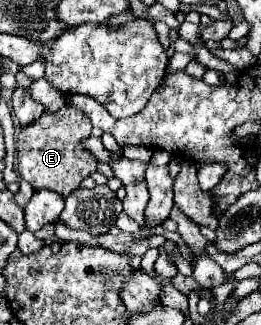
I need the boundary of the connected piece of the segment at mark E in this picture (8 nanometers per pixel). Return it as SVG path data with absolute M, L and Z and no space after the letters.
M61 106L57 112L45 110L43 116L33 122L33 126L25 126L17 136L17 172L23 180L27 180L35 190L47 188L61 196L69 196L79 184L97 170L97 158L81 146L81 142L91 134L89 116L75 106Z

